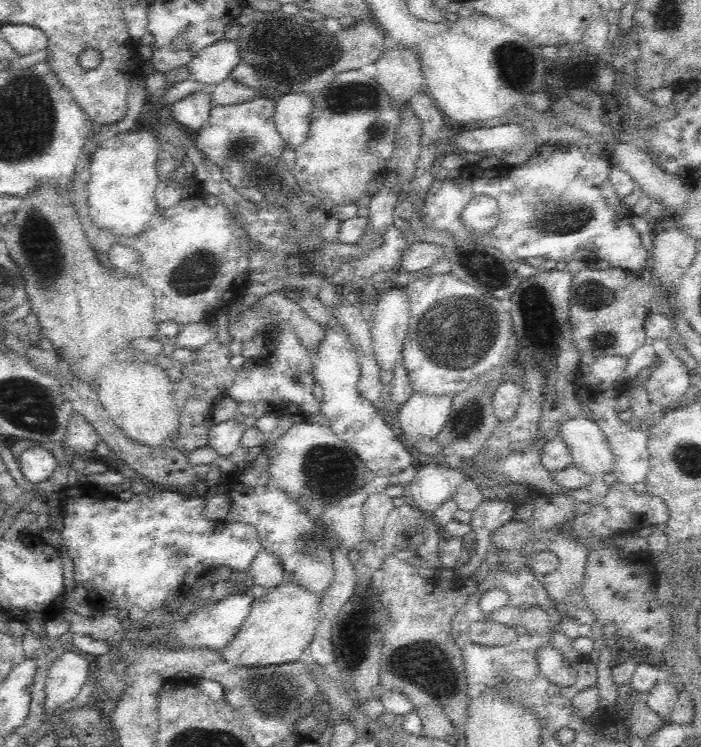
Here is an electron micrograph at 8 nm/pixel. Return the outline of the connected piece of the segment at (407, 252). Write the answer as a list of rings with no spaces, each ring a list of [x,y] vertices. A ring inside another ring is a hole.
[[[415,241],[402,252],[399,271],[403,276],[432,266],[444,258],[443,248],[434,243]]]

